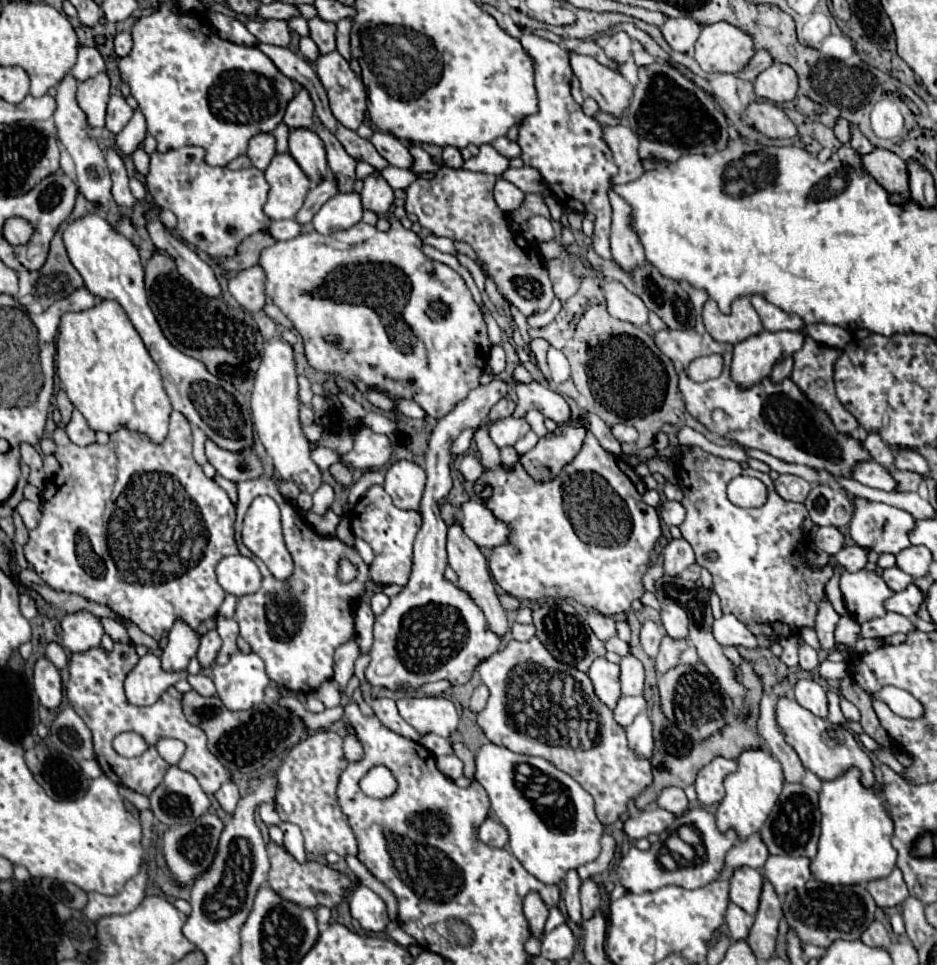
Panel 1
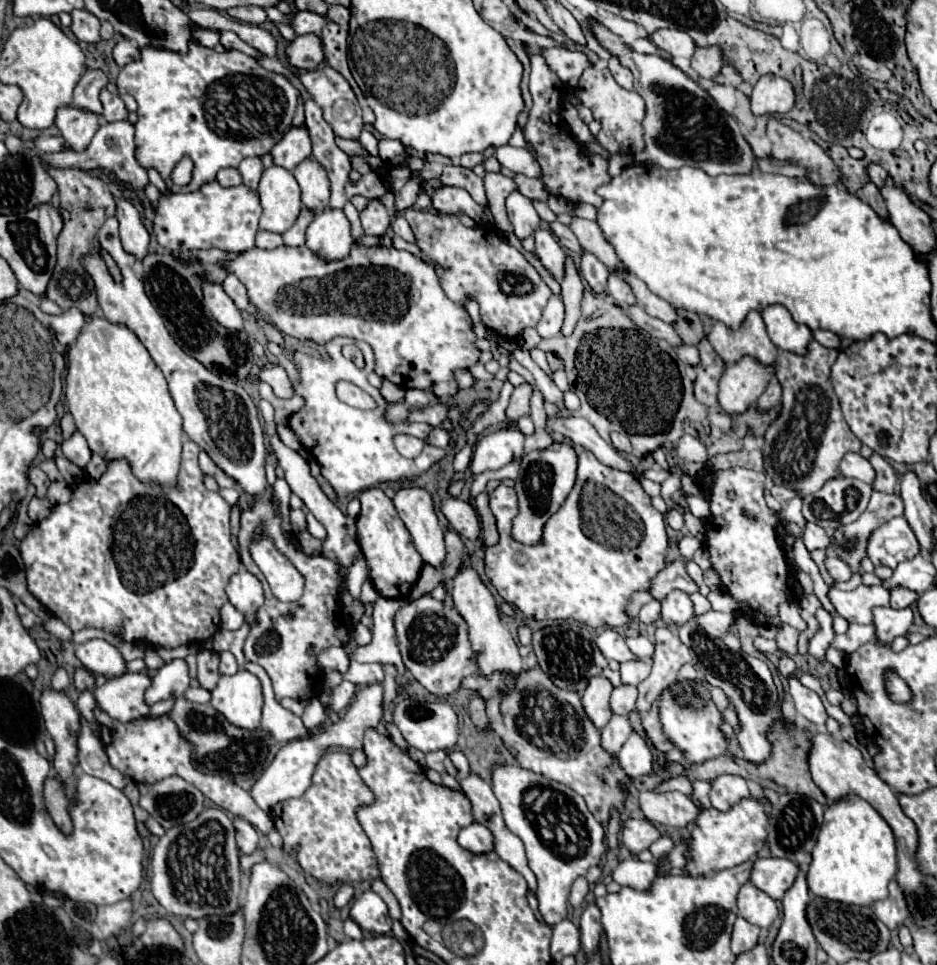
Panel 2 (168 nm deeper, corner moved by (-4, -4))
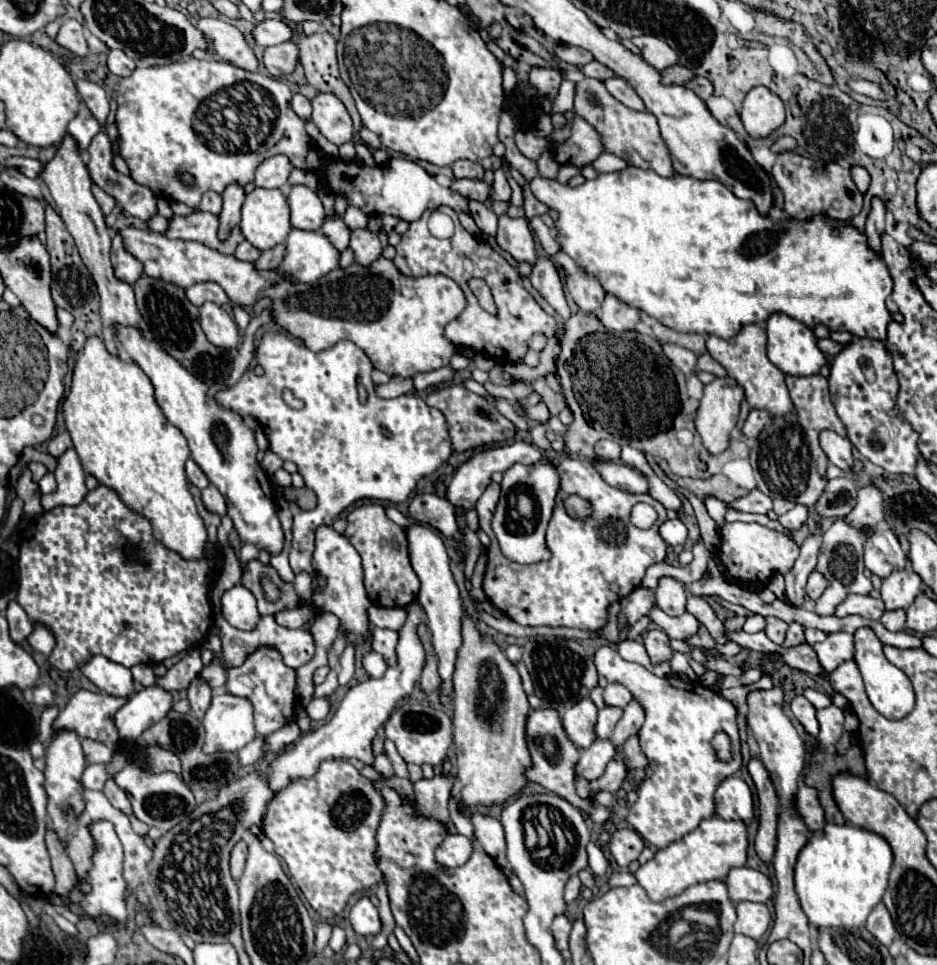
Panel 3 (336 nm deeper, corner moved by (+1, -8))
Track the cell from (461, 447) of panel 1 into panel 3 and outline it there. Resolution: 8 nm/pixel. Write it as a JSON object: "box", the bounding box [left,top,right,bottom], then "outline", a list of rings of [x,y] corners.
{"box":[593,460,649,494],"outline":[[[593,460],[593,466],[597,468],[597,472],[607,484],[619,490],[633,492],[633,494],[643,494],[649,490],[647,478],[631,466],[625,466],[621,462],[601,462],[601,460]]]}

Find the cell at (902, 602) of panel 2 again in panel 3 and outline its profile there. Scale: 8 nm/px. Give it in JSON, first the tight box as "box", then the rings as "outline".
{"box":[881,608,905,632],"outline":[[[901,608],[901,610],[885,610],[885,614],[881,616],[881,622],[891,632],[903,630],[905,628],[905,608]]]}

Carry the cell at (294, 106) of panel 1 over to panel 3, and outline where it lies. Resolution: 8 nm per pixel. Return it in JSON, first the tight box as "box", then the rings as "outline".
{"box":[255,154,293,188],"outline":[[[277,154],[261,162],[261,166],[257,166],[255,184],[261,188],[283,188],[291,172],[293,172],[291,160],[285,154]]]}

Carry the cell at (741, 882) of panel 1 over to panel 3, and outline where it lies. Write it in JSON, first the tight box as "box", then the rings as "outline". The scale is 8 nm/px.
{"box":[735,902,771,940],"outline":[[[739,902],[737,904],[737,922],[735,922],[735,932],[745,934],[753,940],[759,940],[771,922],[769,908],[765,904],[757,902]]]}

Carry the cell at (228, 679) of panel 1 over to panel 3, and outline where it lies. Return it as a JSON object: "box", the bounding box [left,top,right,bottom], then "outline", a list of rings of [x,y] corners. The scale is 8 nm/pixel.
{"box":[203,694,255,752],"outline":[[[215,694],[209,710],[203,716],[207,732],[203,750],[211,752],[237,752],[255,738],[253,704],[235,694]]]}

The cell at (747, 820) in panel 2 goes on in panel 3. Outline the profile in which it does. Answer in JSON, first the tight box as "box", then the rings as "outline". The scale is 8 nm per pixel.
{"box":[635,816,749,902],"outline":[[[713,816],[703,820],[693,832],[689,832],[681,840],[675,840],[667,848],[657,850],[649,862],[639,866],[635,876],[653,902],[663,902],[681,894],[693,884],[725,878],[731,868],[743,866],[747,862],[747,846],[749,840],[745,822],[723,820],[719,816]]]}

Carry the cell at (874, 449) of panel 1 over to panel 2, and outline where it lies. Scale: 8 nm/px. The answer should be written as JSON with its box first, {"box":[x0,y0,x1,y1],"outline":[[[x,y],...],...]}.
{"box":[870,454,898,494],"outline":[[[872,454],[870,456],[870,464],[872,464],[874,472],[876,472],[876,478],[874,478],[872,488],[878,490],[878,492],[894,494],[896,492],[896,486],[898,486],[898,476],[894,474],[892,466],[880,454]]]}

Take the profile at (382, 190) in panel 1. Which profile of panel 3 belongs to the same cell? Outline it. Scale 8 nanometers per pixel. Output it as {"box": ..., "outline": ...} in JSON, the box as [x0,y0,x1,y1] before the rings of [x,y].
{"box":[349,228,381,266],"outline":[[[357,228],[351,232],[351,244],[349,244],[357,258],[355,262],[357,264],[363,264],[363,266],[369,266],[373,260],[377,260],[381,256],[381,242],[379,242],[379,236],[369,232],[367,228]]]}

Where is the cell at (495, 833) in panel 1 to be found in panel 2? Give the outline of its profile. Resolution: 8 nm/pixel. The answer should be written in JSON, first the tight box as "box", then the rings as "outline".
{"box":[458,822,494,854],"outline":[[[474,822],[460,830],[458,844],[472,854],[482,854],[494,848],[494,838],[490,838],[490,830],[486,830],[486,826]]]}

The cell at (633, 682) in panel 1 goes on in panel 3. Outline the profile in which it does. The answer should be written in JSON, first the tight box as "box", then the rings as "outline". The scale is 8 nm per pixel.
{"box":[597,706,623,738],"outline":[[[605,706],[599,710],[599,720],[597,720],[597,736],[599,738],[609,738],[615,724],[621,720],[623,716],[623,710],[617,710],[617,706]]]}

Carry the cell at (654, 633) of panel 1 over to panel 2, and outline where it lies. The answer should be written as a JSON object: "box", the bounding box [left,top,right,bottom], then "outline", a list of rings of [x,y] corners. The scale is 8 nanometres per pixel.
{"box":[620,660,650,686],"outline":[[[640,660],[640,662],[624,662],[620,666],[620,676],[622,684],[626,686],[638,686],[646,674],[650,674],[650,660]]]}

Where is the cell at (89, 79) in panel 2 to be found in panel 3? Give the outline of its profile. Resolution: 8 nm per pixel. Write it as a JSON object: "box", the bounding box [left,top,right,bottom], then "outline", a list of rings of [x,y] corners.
{"box":[69,106,101,150],"outline":[[[81,106],[77,116],[73,118],[73,122],[69,122],[69,134],[79,142],[81,150],[85,150],[89,146],[89,142],[93,140],[93,136],[99,130],[101,130],[99,122],[93,118],[93,114],[89,114],[89,110],[85,110],[85,106]]]}

